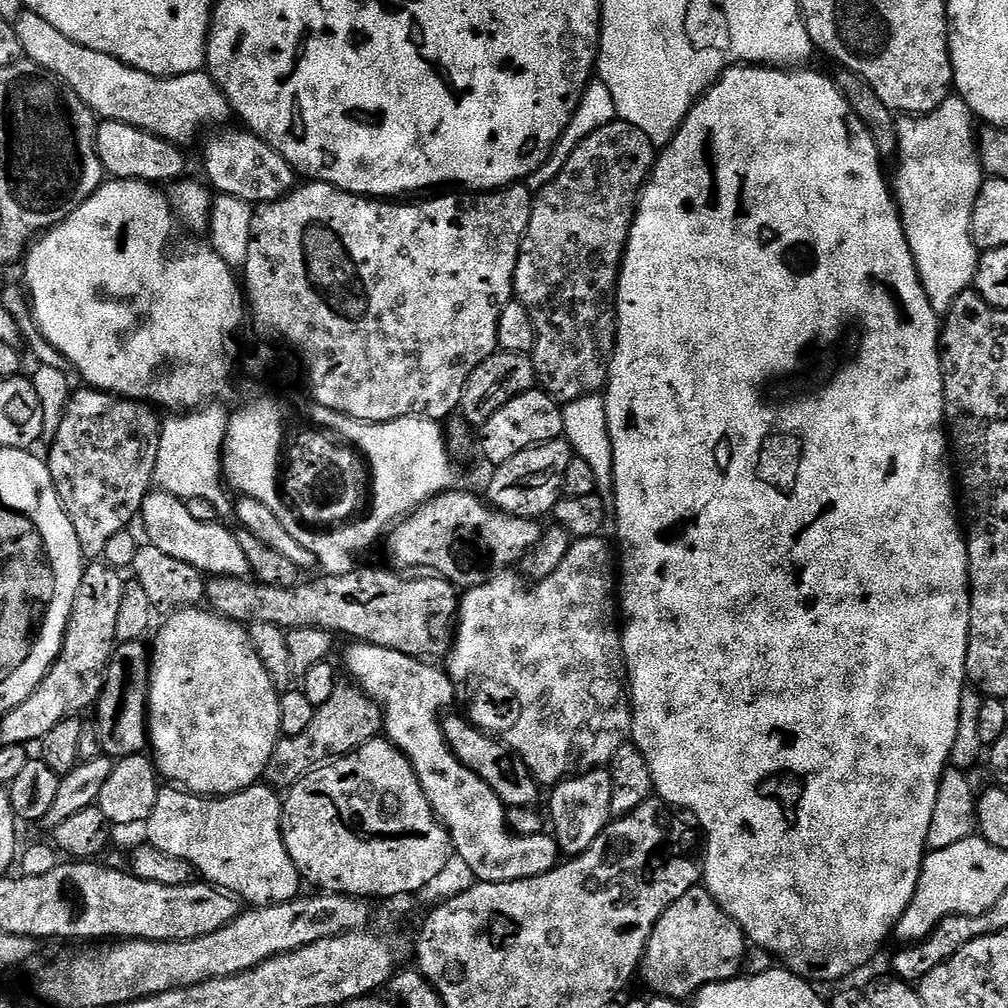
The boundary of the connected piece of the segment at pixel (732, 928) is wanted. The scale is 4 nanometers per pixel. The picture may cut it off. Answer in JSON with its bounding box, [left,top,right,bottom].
[638,886,745,1001]

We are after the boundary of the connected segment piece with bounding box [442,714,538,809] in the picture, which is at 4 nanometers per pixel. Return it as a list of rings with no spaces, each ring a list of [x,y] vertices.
[[[445,715],[442,720],[444,741],[448,743],[458,762],[462,762],[462,766],[466,766],[474,774],[478,774],[478,778],[482,778],[482,782],[486,782],[486,786],[490,786],[490,790],[494,790],[494,794],[498,794],[498,798],[509,809],[532,808],[536,804],[534,802],[538,785],[532,777],[532,771],[525,766],[523,760],[517,758],[512,749],[505,748],[499,740],[474,727],[463,715],[452,715]]]

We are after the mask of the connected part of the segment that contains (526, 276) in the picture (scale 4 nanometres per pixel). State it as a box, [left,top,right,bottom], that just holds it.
[512,118,657,406]

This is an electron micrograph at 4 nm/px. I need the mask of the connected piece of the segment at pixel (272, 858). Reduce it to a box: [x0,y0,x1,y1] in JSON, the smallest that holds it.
[146,782,302,908]

